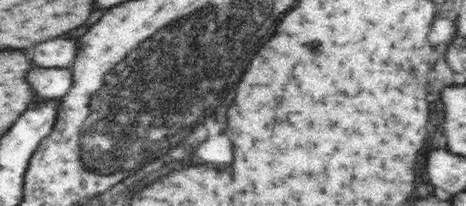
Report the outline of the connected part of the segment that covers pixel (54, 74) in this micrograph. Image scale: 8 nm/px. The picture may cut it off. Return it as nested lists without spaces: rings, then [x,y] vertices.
[[[35,68],[35,70],[31,70],[31,86],[35,86],[33,106],[47,101],[59,101],[69,92],[73,81],[73,70],[70,68]]]

